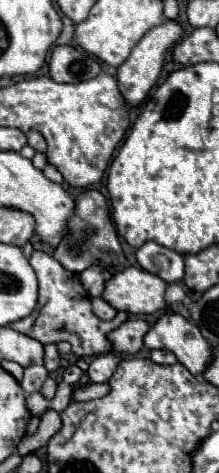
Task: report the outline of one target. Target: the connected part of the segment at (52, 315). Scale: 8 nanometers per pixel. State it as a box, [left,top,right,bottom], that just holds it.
[30,251,128,357]

